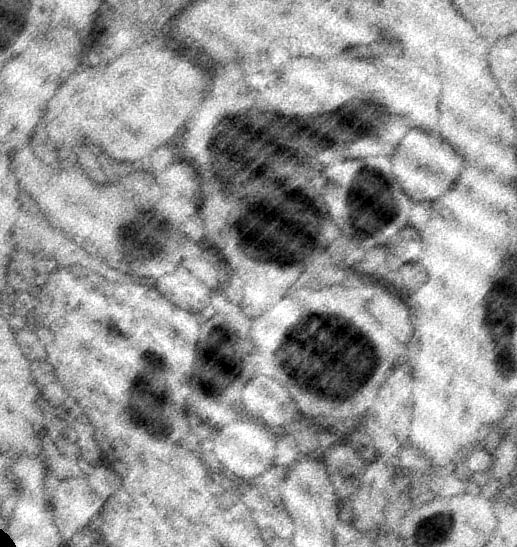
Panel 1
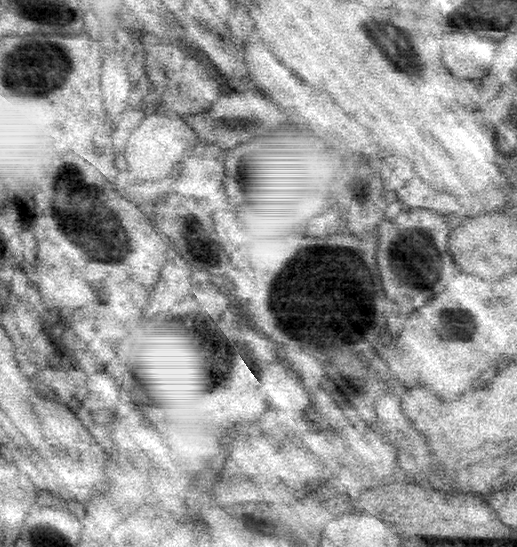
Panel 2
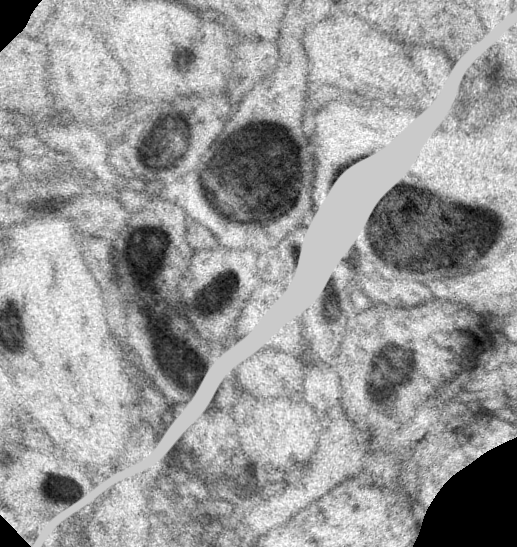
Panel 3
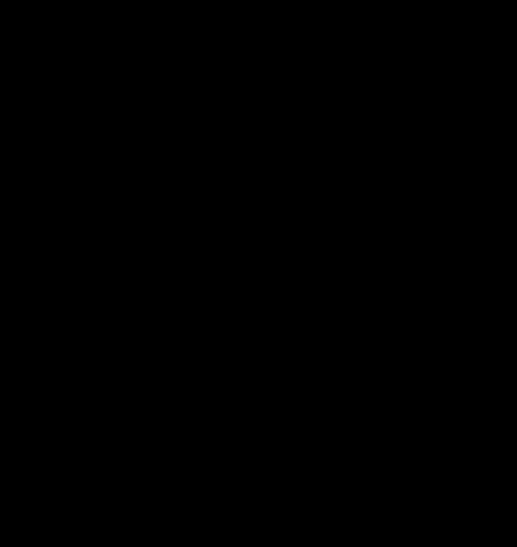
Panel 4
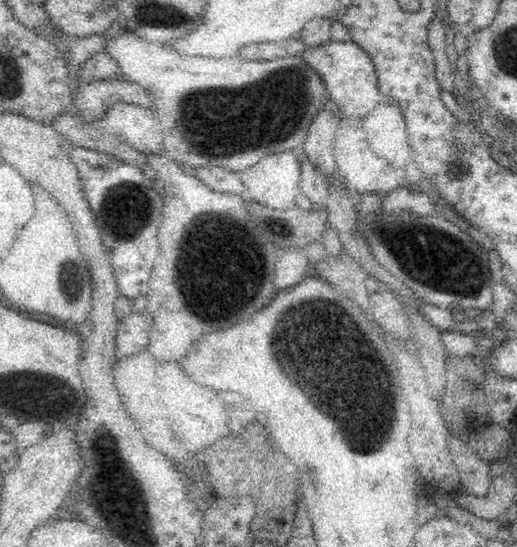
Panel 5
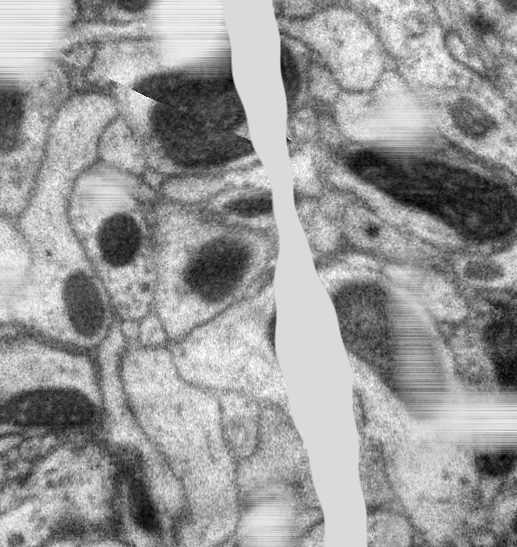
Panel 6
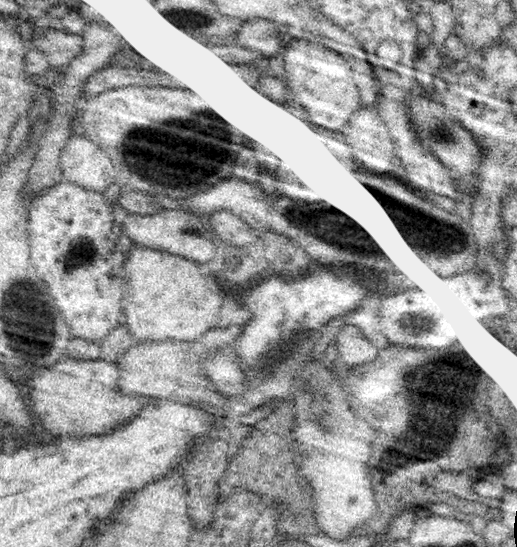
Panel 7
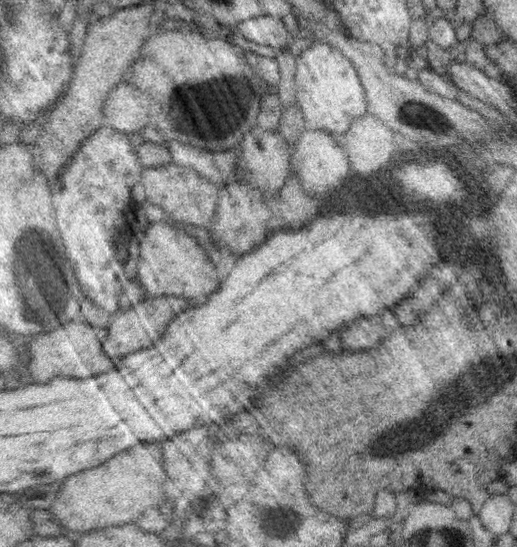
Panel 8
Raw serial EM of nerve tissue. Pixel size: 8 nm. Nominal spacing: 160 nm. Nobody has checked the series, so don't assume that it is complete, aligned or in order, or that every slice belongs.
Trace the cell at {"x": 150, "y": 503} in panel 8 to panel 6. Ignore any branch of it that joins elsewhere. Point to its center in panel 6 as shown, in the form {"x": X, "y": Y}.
{"x": 188, "y": 427}

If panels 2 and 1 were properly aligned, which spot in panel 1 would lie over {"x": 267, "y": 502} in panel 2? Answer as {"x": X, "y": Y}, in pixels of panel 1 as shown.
{"x": 111, "y": 65}

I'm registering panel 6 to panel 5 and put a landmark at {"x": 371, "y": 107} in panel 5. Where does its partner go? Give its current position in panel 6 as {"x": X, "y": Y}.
{"x": 375, "y": 71}

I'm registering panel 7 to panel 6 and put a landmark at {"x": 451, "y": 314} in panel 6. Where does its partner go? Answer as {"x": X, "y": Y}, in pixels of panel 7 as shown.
{"x": 369, "y": 355}

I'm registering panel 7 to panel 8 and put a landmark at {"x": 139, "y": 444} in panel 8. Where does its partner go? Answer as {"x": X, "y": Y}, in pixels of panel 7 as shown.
{"x": 153, "y": 497}

